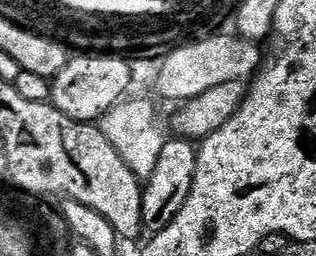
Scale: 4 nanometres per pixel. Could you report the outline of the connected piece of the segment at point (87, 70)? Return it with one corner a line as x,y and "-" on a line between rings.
83,52
78,56
68,57
65,68
61,68
59,75
52,81
51,105
78,122
98,123
104,114
114,110
128,97
131,66
127,62
130,61
123,56
108,56
94,52

